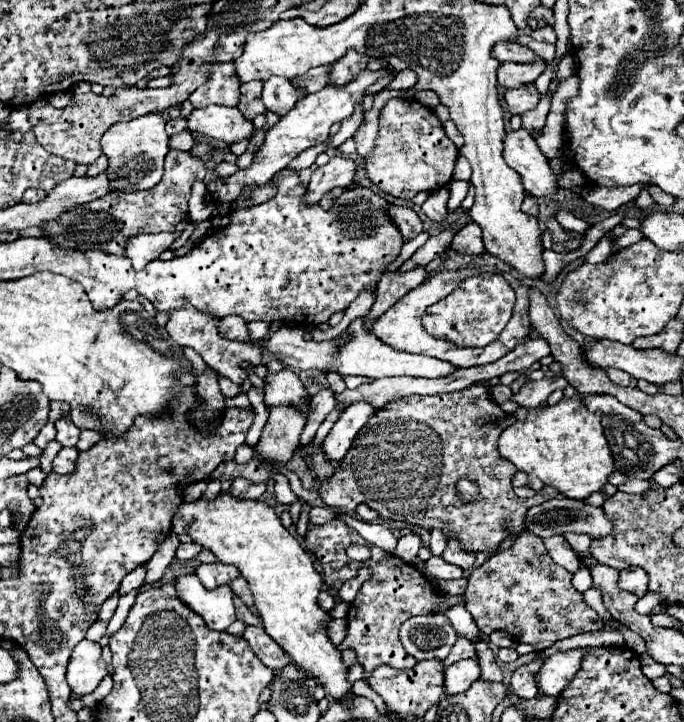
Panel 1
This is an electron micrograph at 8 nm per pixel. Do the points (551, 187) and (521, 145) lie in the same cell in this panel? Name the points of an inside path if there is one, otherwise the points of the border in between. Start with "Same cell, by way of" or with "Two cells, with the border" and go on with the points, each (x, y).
Same cell, by way of (534, 164)

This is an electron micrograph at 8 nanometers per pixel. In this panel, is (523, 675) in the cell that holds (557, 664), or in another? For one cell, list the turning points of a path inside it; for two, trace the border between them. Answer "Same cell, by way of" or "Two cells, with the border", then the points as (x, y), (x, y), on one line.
Two cells, with the border (538, 694), (533, 674), (537, 671), (537, 668), (541, 667), (545, 658)

